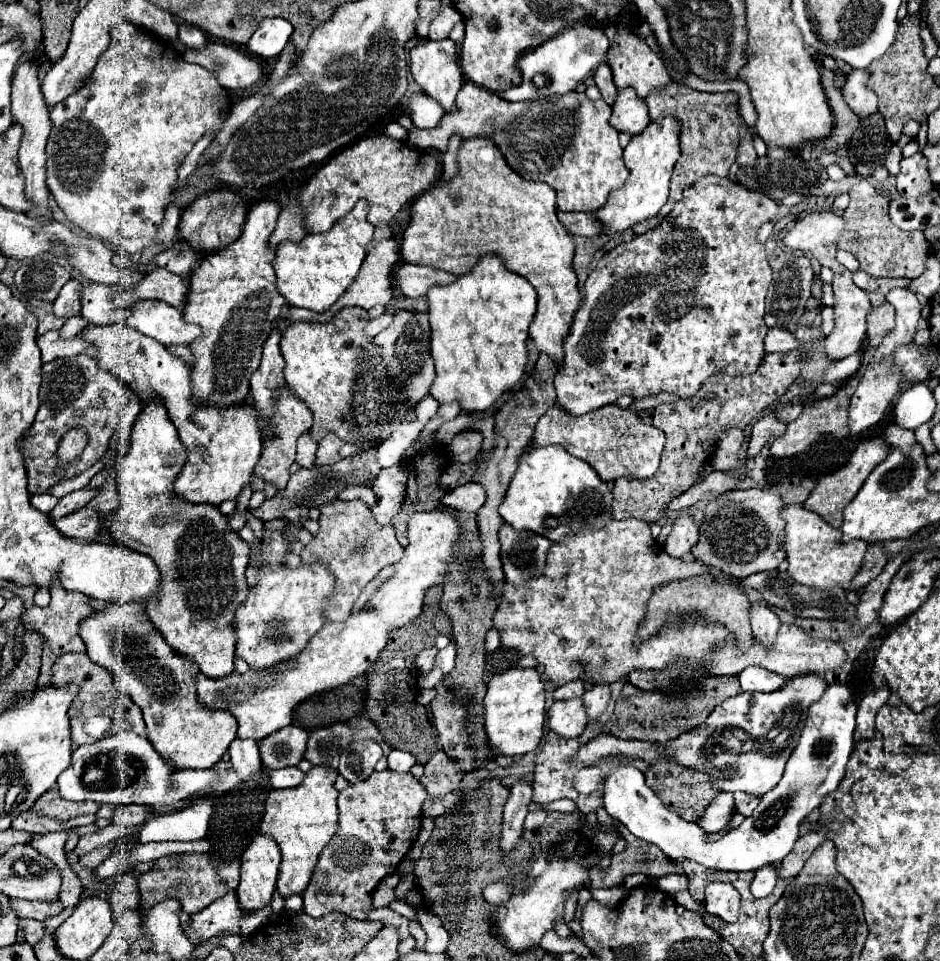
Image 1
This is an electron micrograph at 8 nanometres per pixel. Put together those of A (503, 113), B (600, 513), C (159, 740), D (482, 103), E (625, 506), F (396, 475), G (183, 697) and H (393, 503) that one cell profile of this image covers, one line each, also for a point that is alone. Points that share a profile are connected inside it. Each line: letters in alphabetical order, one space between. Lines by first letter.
A D
B
C G
E
F H

